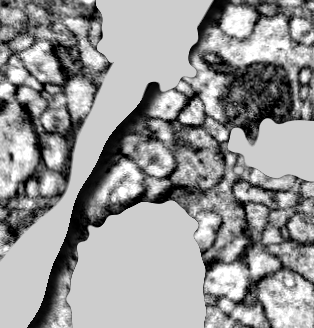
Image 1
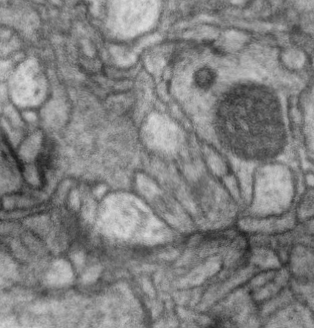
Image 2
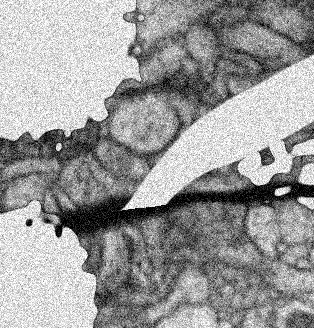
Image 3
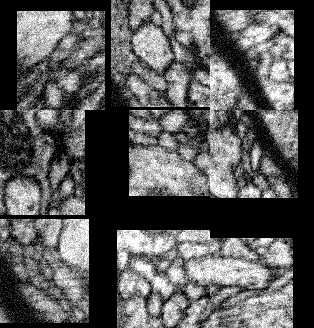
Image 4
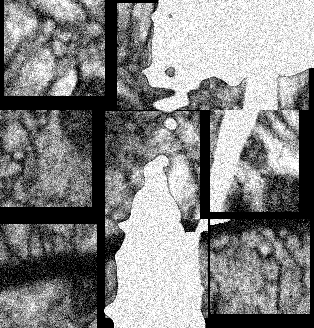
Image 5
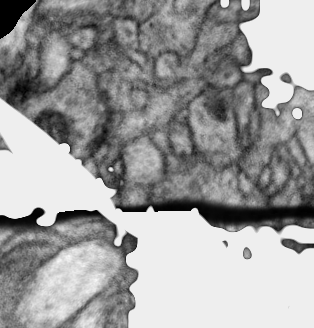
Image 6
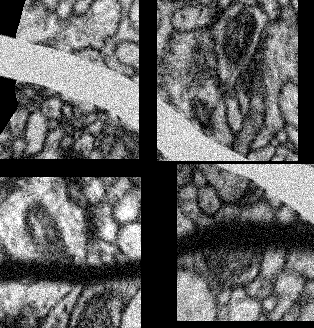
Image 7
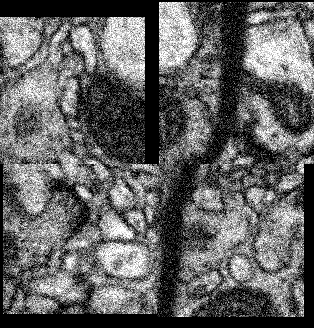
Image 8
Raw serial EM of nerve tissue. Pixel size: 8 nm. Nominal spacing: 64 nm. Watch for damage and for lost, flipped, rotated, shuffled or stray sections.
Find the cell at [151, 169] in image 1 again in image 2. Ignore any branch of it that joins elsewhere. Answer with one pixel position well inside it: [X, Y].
[168, 209]

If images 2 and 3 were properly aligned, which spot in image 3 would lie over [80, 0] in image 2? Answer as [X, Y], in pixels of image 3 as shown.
[240, 327]

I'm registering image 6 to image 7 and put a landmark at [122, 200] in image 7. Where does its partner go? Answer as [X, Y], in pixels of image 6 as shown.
[140, 110]

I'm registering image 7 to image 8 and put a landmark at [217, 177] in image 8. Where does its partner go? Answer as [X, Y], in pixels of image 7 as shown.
[117, 135]

